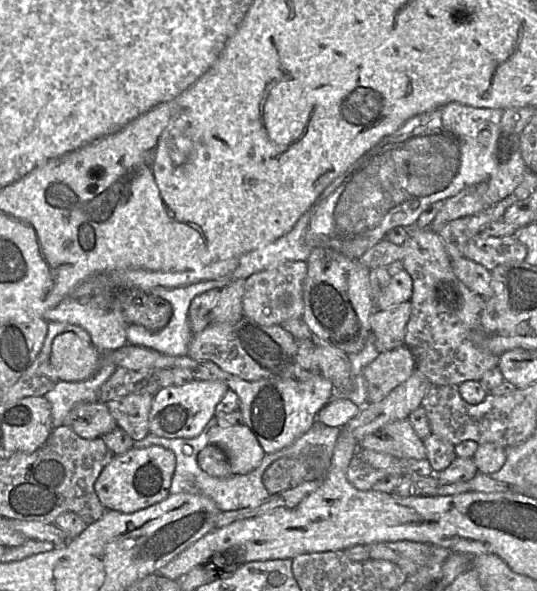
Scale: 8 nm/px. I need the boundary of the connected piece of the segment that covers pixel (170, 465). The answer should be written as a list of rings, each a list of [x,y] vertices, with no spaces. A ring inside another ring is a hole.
[[[161,446],[132,448],[115,456],[97,478],[94,489],[106,510],[133,513],[152,506],[169,496],[176,467],[175,454]]]

